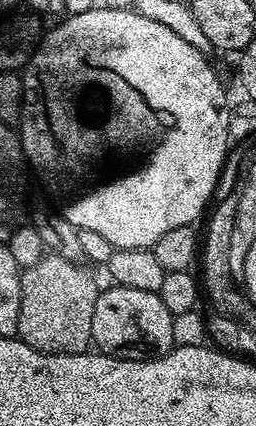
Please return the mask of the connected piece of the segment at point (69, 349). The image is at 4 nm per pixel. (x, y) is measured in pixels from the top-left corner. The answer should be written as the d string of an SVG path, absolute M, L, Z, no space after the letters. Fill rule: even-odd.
M48 251L33 266L22 269L19 281L21 282L21 314L19 315L19 331L18 339L23 340L35 352L48 352L54 356L72 356L73 354L81 354L88 351L92 347L91 331L93 330L93 306L97 306L97 298L99 297L100 285L95 285L95 280L89 273L83 269L82 263L70 260L64 256L58 256L53 251Z

